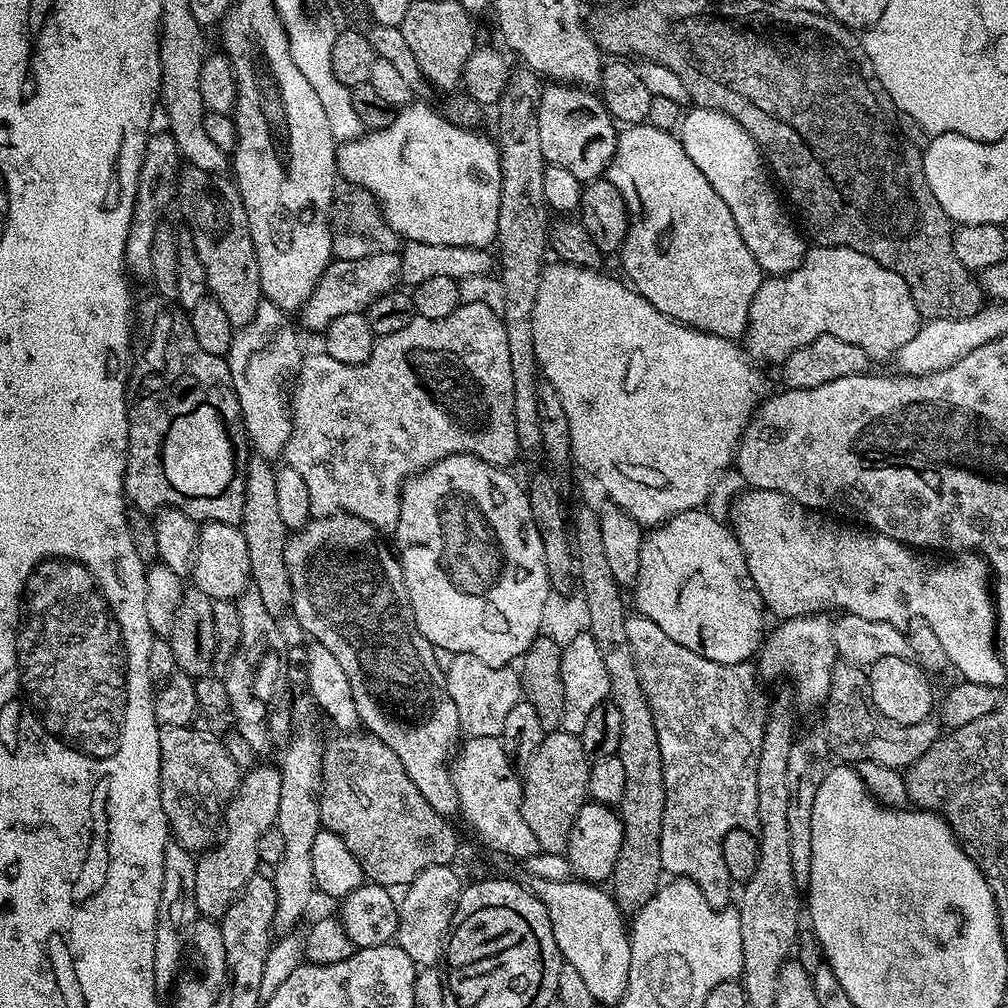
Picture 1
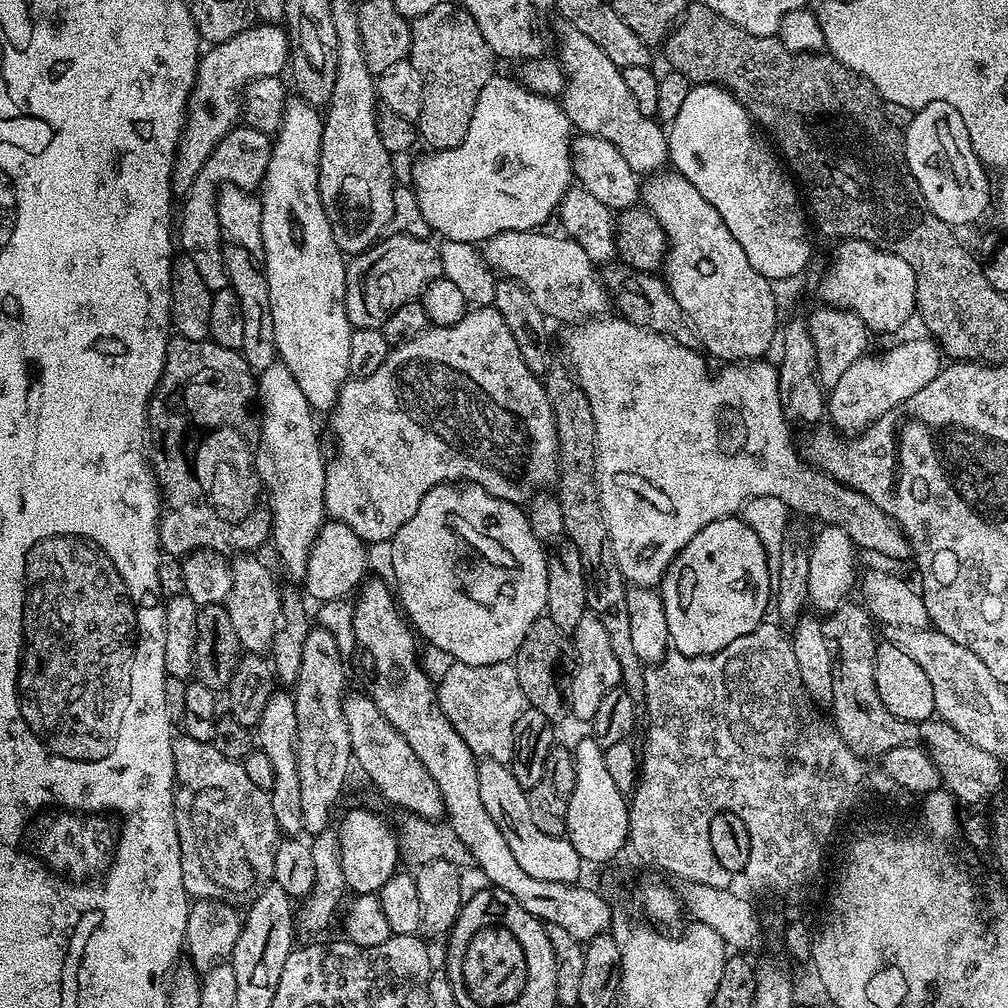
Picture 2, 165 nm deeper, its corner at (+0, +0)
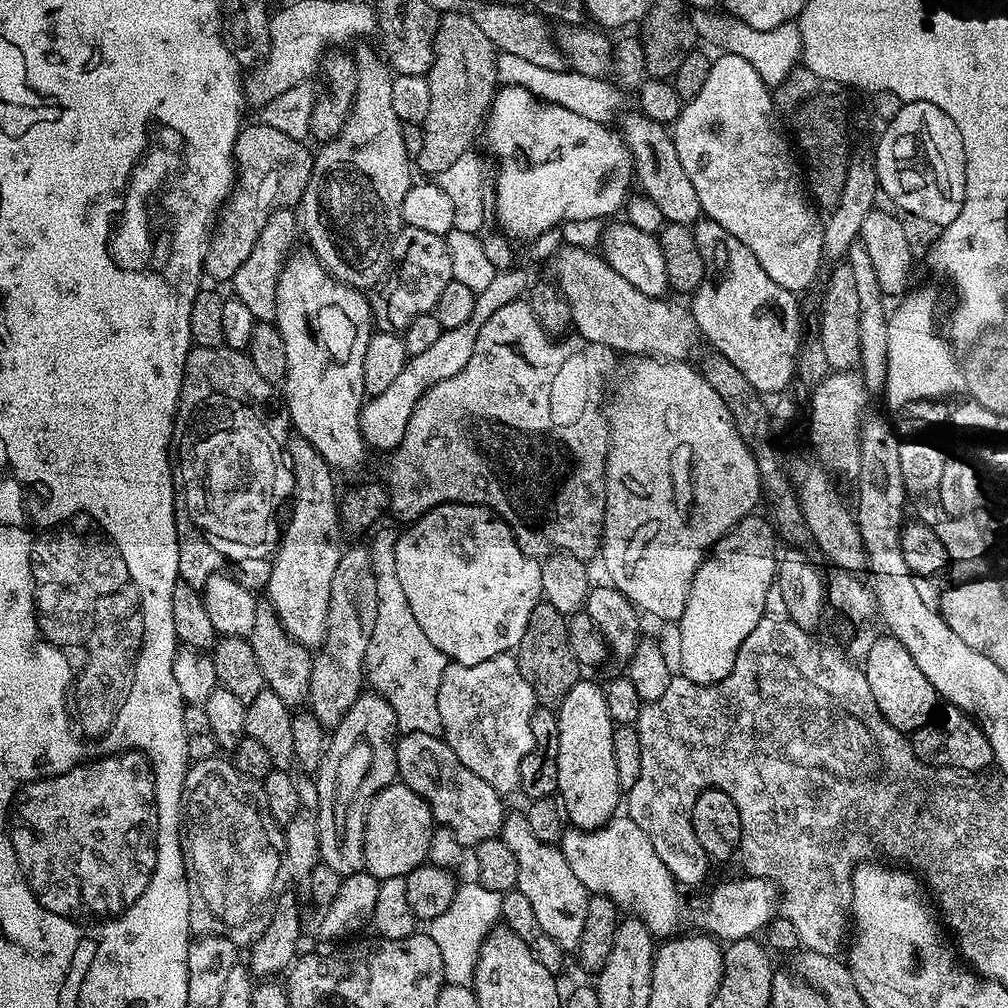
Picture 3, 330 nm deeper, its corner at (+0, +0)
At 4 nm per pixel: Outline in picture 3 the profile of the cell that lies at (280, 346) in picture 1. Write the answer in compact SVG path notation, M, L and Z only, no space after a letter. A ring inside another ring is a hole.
M301 438L294 439L292 445L287 445L286 456L290 461L292 479L294 481L294 504L292 521L287 521L282 532L282 539L277 547L276 555L271 561L272 573L268 576L267 603L281 620L286 634L291 640L296 640L309 650L319 649L327 634L328 611L330 610L331 586L333 585L334 570L342 553L340 546L340 530L342 531L341 513L338 511L336 500L336 480L333 468L324 461L322 454L310 446L310 442Z

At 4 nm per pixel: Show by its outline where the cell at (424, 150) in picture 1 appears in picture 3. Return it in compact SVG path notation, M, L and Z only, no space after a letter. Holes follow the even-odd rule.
M509 85L497 91L492 100L486 117L486 134L487 130L488 148L500 159L496 212L509 237L531 242L544 232L559 229L563 220L600 220L627 205L634 188L632 155L623 135L619 131L611 132L609 125L590 122L590 118L566 110L566 106L537 100L530 90Z

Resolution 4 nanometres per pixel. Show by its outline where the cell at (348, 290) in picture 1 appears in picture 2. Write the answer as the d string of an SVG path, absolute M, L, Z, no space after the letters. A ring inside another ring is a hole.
M388 234L379 242L372 245L364 252L355 253L347 261L346 267L346 314L350 318L353 329L379 328L384 325L386 318L398 310L398 306L406 306L406 302L420 300L424 295L424 288L430 282L441 279L442 258L440 249L431 239L423 240L417 236L407 234Z

